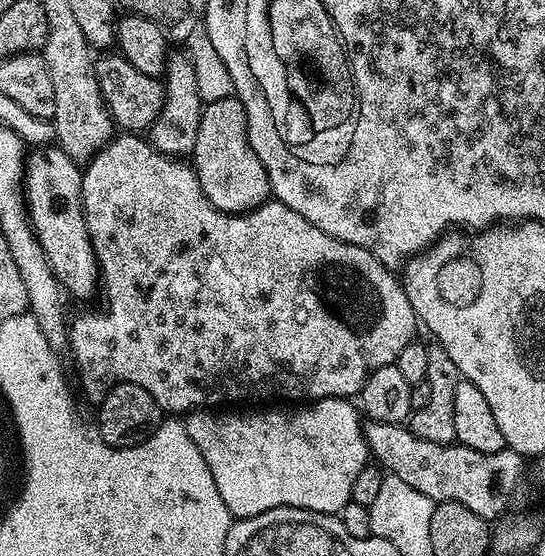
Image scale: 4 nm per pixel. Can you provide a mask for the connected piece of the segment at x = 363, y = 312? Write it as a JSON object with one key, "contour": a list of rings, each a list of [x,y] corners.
{"contour":[[[118,134],[109,140],[108,145],[96,157],[84,164],[81,177],[81,200],[85,210],[87,233],[91,237],[91,245],[97,254],[97,266],[99,268],[99,279],[103,284],[103,295],[105,291],[106,297],[109,298],[109,311],[103,312],[102,315],[81,315],[74,323],[72,320],[69,327],[68,350],[73,351],[73,363],[77,366],[77,379],[81,382],[81,391],[93,402],[93,405],[99,405],[103,401],[103,397],[107,397],[107,393],[116,383],[130,383],[131,385],[139,385],[139,389],[147,389],[147,393],[151,393],[151,397],[155,397],[155,401],[165,413],[177,413],[173,411],[188,413],[194,409],[208,408],[210,405],[237,405],[240,404],[237,403],[240,399],[249,399],[252,395],[258,395],[261,399],[301,399],[297,401],[353,397],[360,392],[363,381],[368,377],[369,372],[385,367],[388,363],[396,363],[401,350],[409,343],[414,342],[416,335],[413,334],[419,331],[417,314],[411,309],[411,301],[407,301],[407,293],[403,290],[398,276],[396,274],[393,276],[394,272],[390,268],[384,267],[367,249],[359,249],[359,245],[344,243],[319,229],[315,229],[315,225],[311,225],[311,221],[307,221],[307,217],[299,217],[299,213],[295,213],[295,209],[287,209],[287,205],[276,201],[266,201],[260,207],[256,207],[253,211],[247,211],[243,215],[229,215],[225,211],[217,211],[215,205],[211,205],[211,201],[207,201],[207,197],[197,180],[197,173],[188,162],[155,151],[153,144],[142,138],[140,134]]]}

